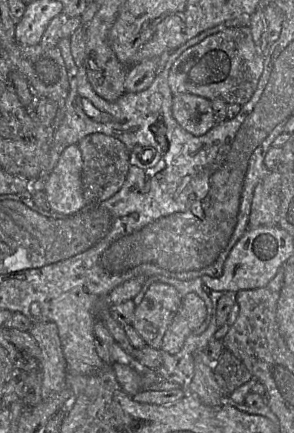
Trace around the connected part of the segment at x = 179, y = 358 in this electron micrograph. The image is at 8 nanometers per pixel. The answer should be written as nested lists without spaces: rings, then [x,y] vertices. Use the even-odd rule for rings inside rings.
[[[204,285],[205,291],[209,294],[211,300],[212,300],[212,307],[214,307],[215,312],[213,312],[212,319],[207,326],[206,330],[201,334],[201,335],[196,335],[191,333],[187,339],[184,342],[184,345],[182,349],[176,353],[176,354],[170,354],[162,349],[161,350],[161,355],[162,355],[162,364],[161,366],[156,370],[157,374],[161,379],[166,379],[175,383],[178,383],[181,388],[184,388],[188,391],[188,386],[192,381],[192,378],[194,376],[194,359],[195,355],[199,351],[203,351],[209,341],[214,338],[214,334],[219,328],[216,322],[216,311],[217,311],[217,304],[219,299],[224,295],[225,292],[223,291],[214,291],[209,289]]]

